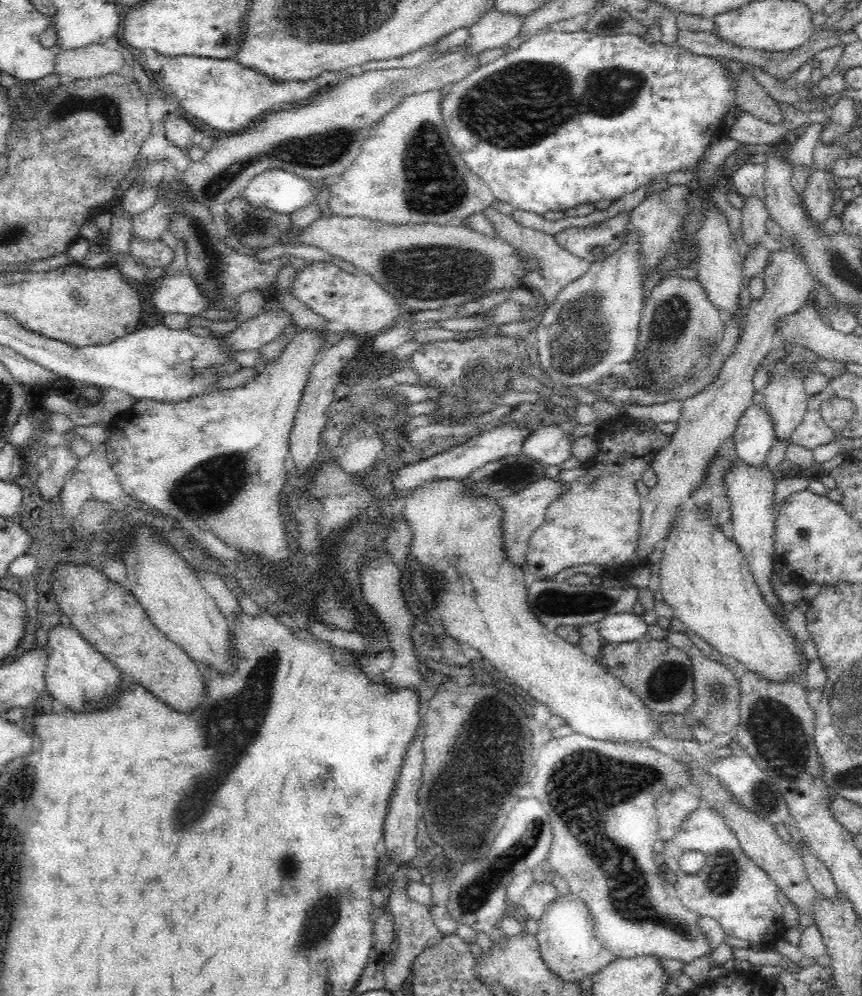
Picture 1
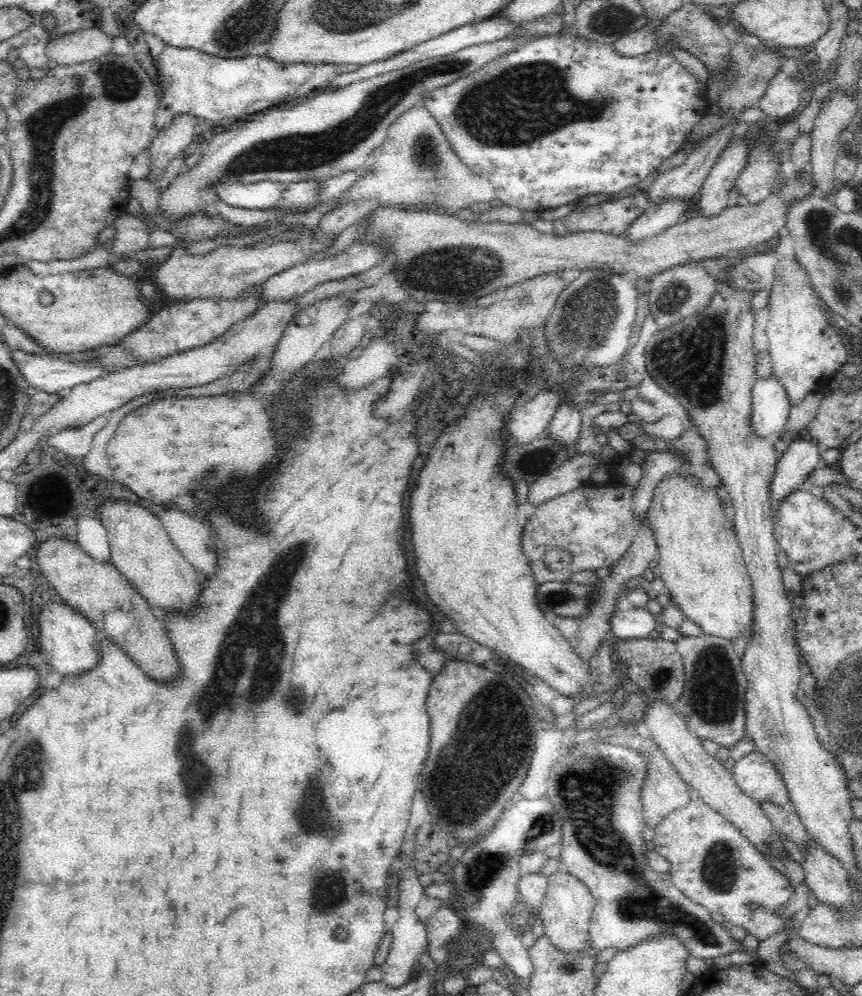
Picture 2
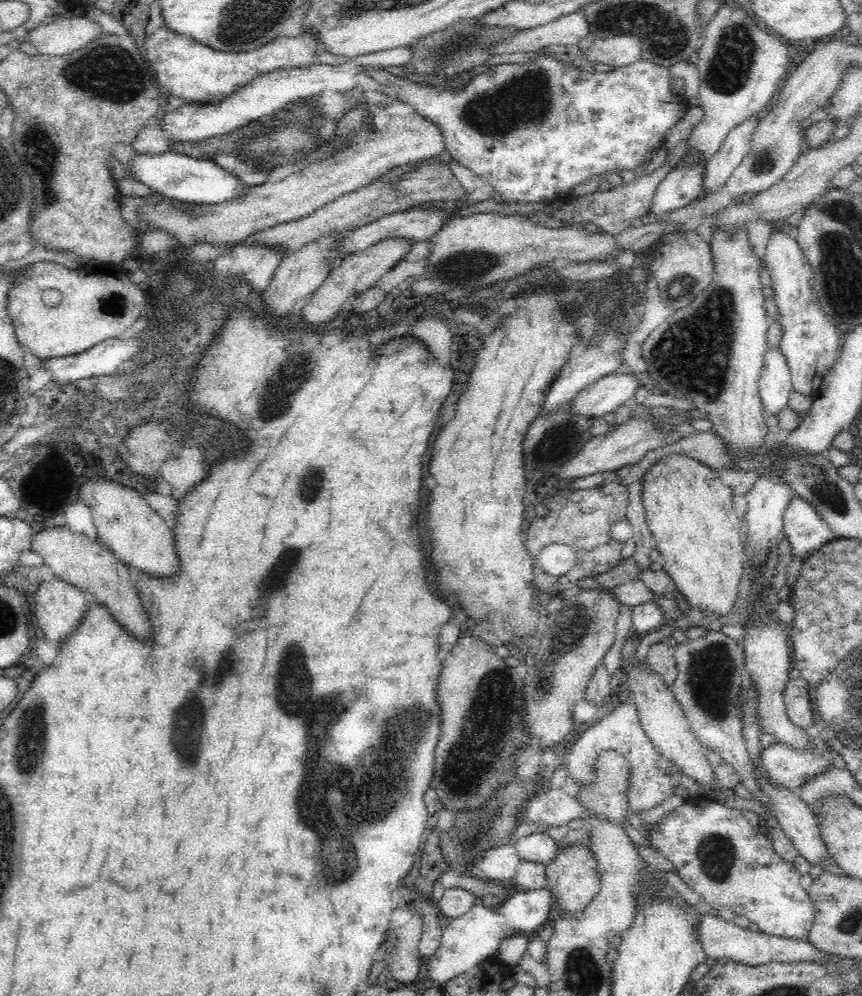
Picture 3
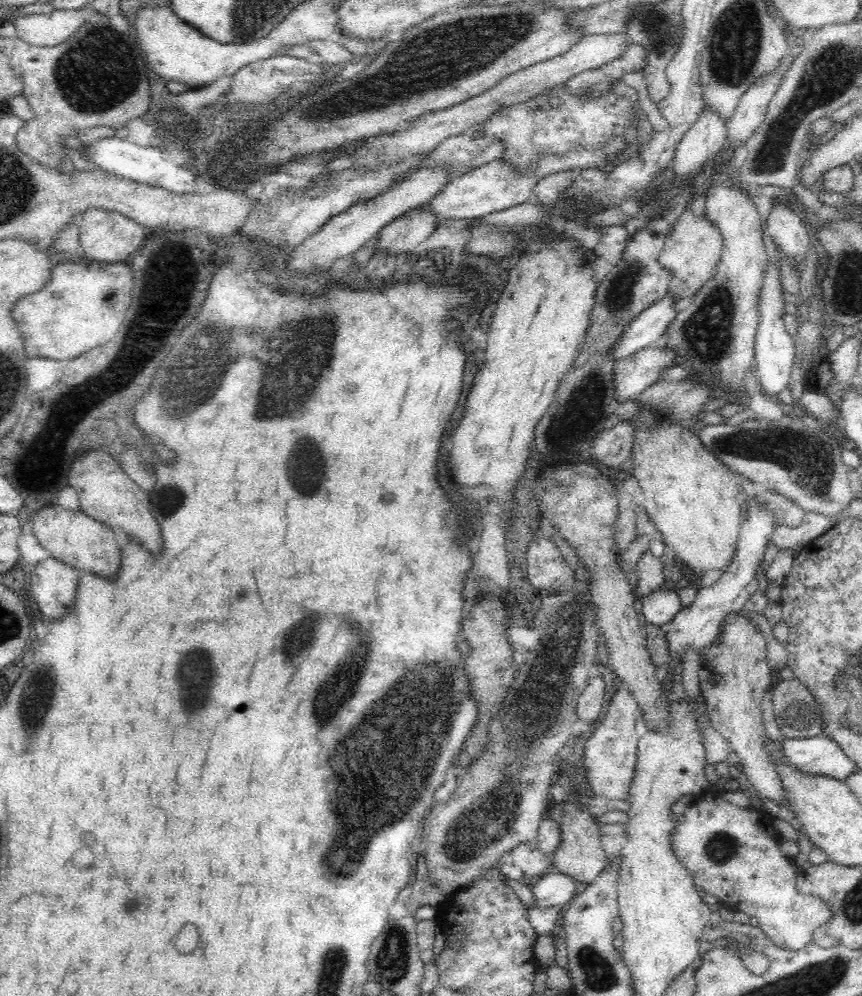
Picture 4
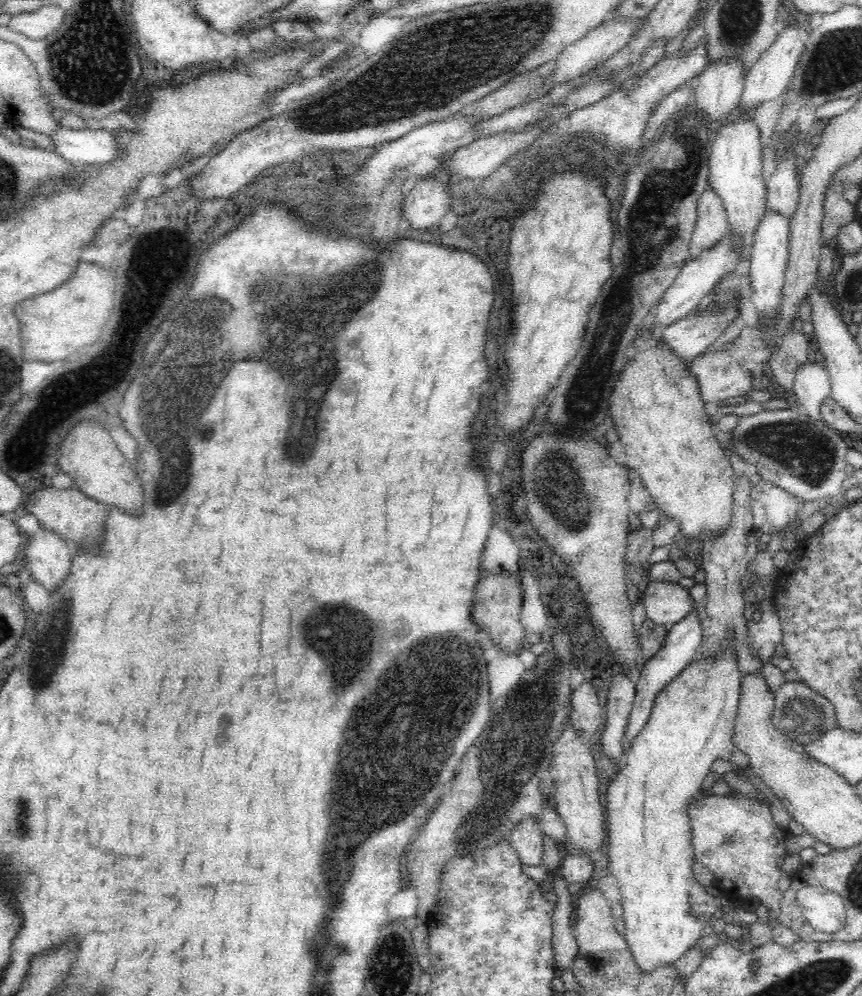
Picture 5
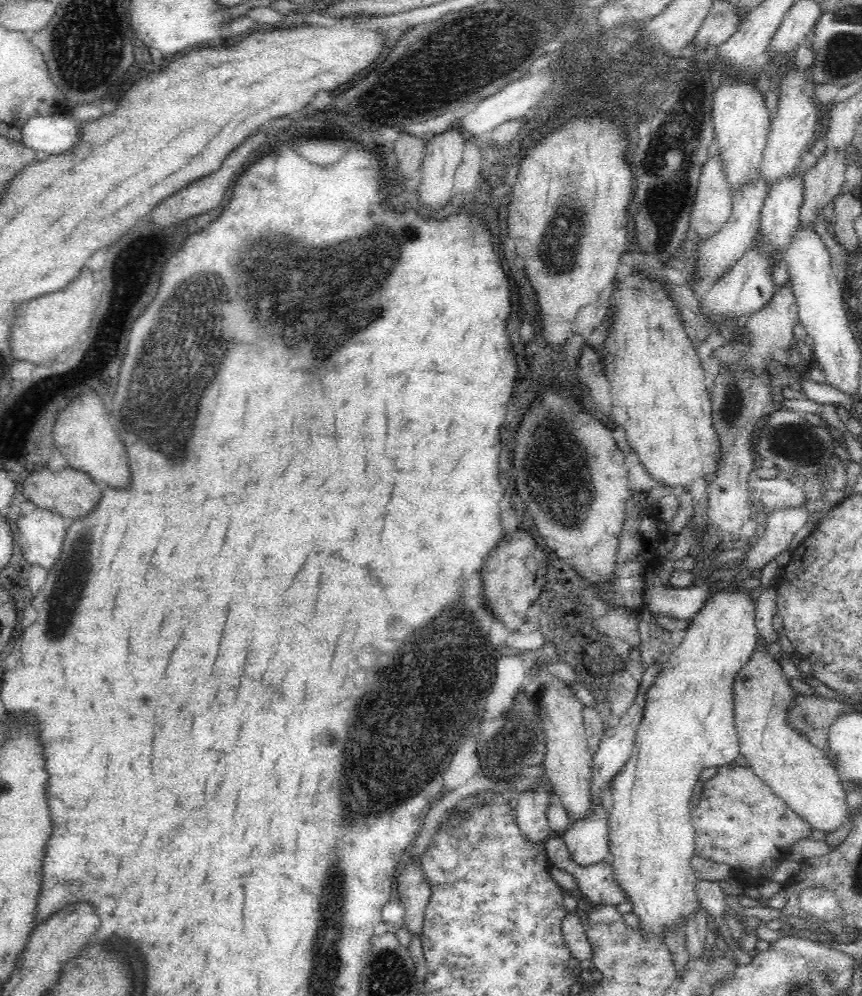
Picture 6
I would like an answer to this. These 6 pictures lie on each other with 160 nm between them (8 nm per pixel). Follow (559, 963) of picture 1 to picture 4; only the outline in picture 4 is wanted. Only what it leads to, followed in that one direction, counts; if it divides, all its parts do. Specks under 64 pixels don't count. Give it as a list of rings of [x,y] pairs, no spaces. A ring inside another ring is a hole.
[[[569,801],[563,802],[562,806],[564,807],[564,816],[562,816],[562,824],[559,827],[560,844],[556,852],[550,856],[550,862],[552,870],[574,879],[579,887],[578,891],[580,891],[591,885],[604,871],[608,858],[606,858],[606,852],[600,843],[599,826],[594,823],[592,816],[588,816],[586,812],[580,812],[579,807],[583,805],[580,802]]]

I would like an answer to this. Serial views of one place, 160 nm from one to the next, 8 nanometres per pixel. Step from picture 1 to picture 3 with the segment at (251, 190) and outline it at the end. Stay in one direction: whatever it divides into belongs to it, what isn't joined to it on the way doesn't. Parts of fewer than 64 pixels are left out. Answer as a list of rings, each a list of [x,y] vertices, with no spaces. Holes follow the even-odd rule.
[[[174,151],[156,155],[135,153],[133,166],[130,170],[135,180],[148,184],[154,193],[158,192],[184,202],[198,202],[204,205],[243,199],[243,196],[247,195],[252,187],[255,187],[246,184],[235,174],[224,170],[208,159],[196,159]]]

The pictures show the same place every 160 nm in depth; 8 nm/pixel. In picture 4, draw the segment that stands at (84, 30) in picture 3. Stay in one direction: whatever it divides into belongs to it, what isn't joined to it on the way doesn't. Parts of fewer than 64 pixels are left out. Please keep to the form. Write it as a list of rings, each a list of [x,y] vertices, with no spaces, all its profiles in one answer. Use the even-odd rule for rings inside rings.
[[[56,9],[51,14],[30,13],[17,18],[18,38],[36,46],[55,47],[73,37],[85,23],[86,12]]]

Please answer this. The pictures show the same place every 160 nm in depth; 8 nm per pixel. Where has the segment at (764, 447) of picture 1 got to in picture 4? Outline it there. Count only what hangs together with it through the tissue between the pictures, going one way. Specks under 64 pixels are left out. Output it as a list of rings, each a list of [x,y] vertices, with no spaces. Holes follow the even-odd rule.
[[[772,263],[765,268],[765,277],[760,291],[760,324],[756,332],[755,359],[760,381],[759,388],[769,395],[776,396],[788,388],[791,378],[792,364],[795,358],[794,336],[786,332],[782,315],[785,314],[782,299],[782,284],[778,277],[778,269]]]

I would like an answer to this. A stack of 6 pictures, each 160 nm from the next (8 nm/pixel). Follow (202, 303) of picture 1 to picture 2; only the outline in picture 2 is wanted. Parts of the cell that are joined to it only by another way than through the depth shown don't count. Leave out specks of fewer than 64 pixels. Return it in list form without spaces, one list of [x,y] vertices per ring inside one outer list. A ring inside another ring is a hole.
[[[302,225],[296,240],[277,242],[264,248],[244,246],[244,248],[222,246],[205,256],[187,254],[185,247],[174,246],[167,261],[160,265],[156,272],[156,284],[164,296],[176,301],[192,299],[235,299],[246,289],[255,284],[263,284],[270,276],[278,274],[291,266],[302,263],[314,252],[330,246],[332,239],[324,237],[318,231],[310,234]]]

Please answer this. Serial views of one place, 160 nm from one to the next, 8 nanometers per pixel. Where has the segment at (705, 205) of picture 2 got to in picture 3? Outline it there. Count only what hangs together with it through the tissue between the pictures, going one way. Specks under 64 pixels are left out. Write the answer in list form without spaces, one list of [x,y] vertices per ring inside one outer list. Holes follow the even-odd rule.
[[[760,117],[750,118],[725,136],[720,150],[705,164],[702,190],[705,194],[719,193],[724,188],[733,170],[742,162],[751,147],[752,135],[756,132]]]

